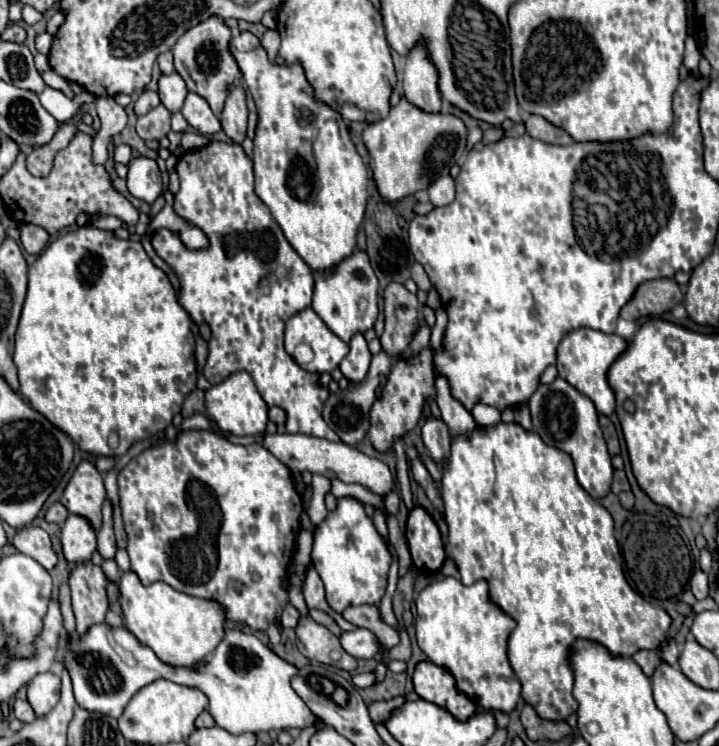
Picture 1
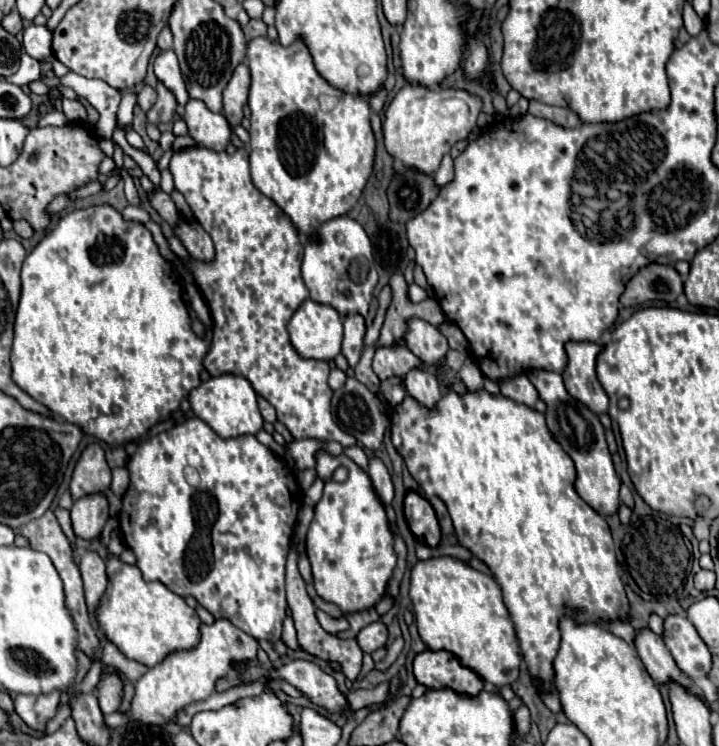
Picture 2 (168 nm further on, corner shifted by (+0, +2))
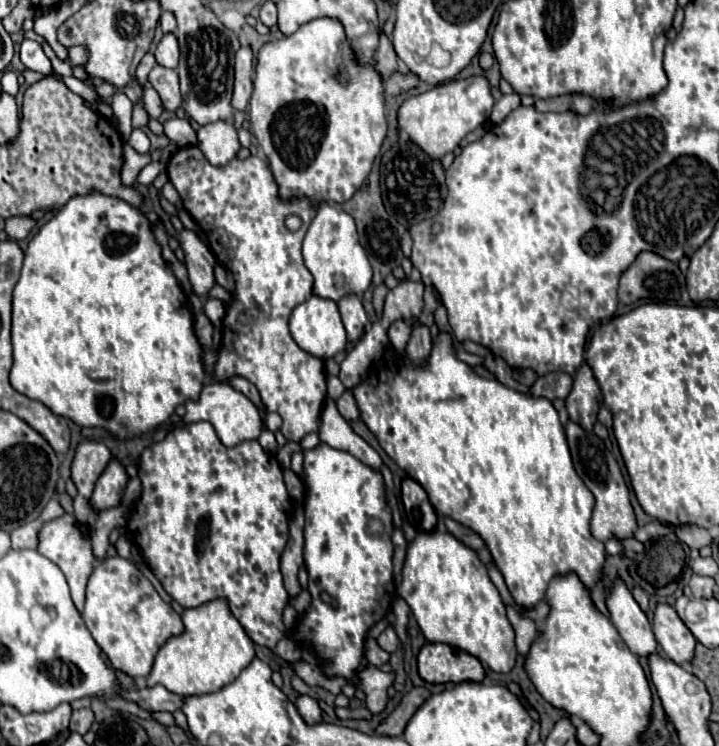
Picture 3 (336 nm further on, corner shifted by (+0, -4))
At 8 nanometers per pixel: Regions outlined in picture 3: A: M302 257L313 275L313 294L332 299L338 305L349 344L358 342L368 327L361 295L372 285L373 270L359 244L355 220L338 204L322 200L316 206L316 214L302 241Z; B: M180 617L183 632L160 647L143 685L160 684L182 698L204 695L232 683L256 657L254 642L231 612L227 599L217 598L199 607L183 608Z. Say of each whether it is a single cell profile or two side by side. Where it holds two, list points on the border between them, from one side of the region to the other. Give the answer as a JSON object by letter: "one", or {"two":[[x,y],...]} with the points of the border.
{"A":{"two":[[360,295],[351,292],[342,295],[335,301]]},"B":"one"}

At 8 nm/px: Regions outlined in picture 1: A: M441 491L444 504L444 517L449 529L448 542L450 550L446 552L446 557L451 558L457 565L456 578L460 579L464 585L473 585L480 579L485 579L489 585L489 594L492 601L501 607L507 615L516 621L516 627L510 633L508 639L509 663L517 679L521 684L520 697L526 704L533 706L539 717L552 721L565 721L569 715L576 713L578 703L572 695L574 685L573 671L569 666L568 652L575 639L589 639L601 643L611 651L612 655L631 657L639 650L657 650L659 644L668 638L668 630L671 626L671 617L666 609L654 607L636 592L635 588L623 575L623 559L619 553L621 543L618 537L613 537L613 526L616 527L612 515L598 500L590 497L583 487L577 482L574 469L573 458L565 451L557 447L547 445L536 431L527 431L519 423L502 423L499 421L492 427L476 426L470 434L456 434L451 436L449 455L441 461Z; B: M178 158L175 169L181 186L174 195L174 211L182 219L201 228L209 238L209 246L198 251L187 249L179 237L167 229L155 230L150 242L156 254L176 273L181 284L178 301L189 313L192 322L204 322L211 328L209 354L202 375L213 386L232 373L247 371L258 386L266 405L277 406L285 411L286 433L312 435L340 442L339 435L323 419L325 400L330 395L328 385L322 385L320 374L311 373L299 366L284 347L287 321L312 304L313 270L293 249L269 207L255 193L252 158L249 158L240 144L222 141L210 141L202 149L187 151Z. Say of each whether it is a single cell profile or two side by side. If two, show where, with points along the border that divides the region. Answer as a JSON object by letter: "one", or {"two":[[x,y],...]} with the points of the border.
{"A":"one","B":"one"}

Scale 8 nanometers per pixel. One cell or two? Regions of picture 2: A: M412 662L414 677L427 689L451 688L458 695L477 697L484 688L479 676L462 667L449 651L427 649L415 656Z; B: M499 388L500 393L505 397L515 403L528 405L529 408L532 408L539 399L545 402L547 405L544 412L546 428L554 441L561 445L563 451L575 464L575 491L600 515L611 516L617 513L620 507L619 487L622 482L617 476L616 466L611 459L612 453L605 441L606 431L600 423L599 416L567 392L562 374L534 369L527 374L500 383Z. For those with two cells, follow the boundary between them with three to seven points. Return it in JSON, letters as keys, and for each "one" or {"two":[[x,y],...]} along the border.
{"A":"one","B":{"two":[[527,374],[534,386],[540,398]]}}

